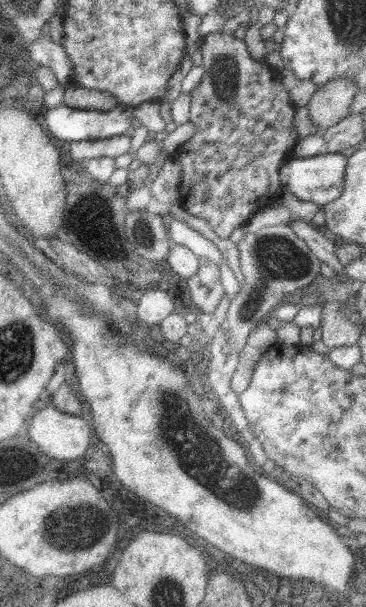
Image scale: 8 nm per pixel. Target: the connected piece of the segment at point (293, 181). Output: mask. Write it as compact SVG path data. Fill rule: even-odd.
M341 153L325 154L307 159L289 157L281 167L281 184L300 200L316 203L323 207L341 196L347 158Z

